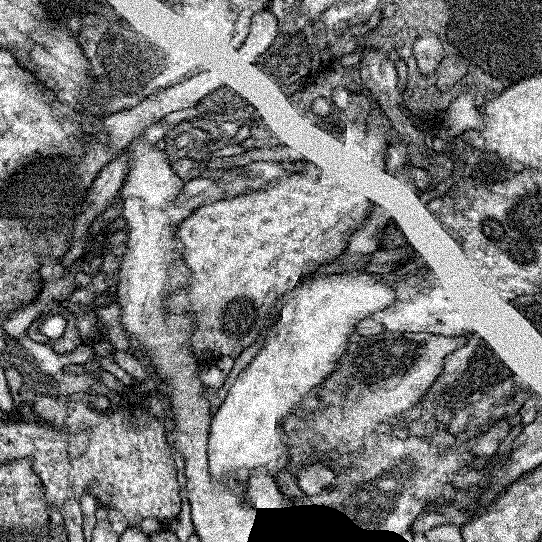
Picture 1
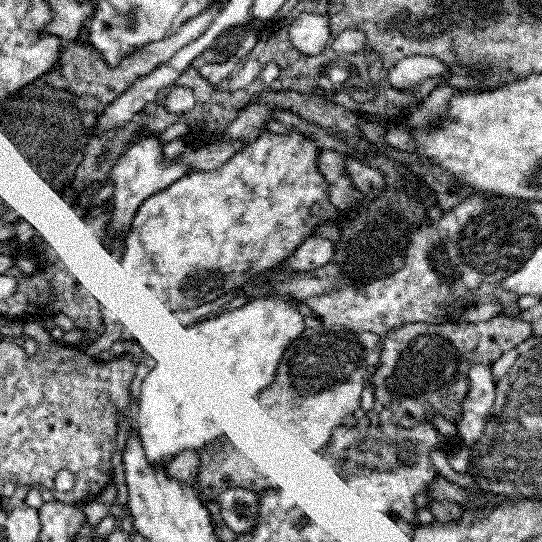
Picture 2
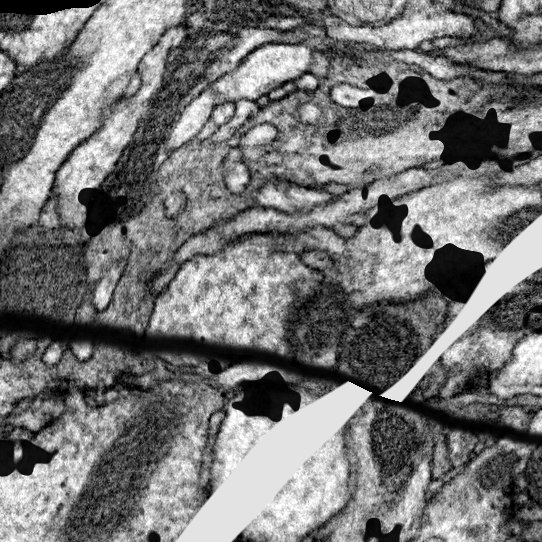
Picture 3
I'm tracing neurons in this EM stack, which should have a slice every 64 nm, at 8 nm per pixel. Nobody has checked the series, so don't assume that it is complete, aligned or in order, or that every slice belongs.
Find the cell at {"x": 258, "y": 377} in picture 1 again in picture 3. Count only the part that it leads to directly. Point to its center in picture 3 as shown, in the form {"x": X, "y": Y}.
{"x": 306, "y": 471}

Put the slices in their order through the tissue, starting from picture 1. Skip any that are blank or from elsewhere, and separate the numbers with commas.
1, 2, 3

